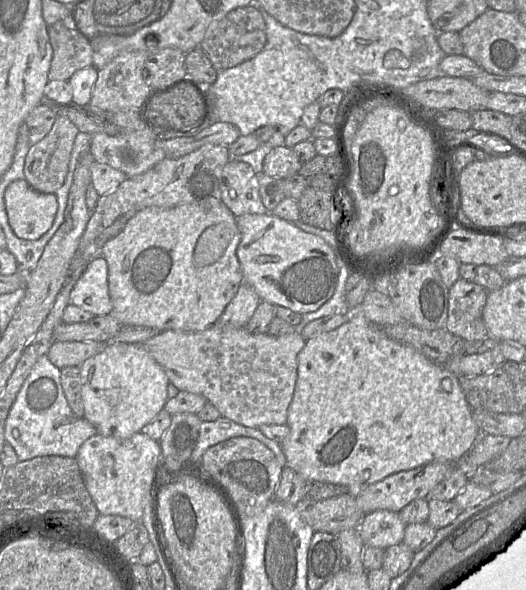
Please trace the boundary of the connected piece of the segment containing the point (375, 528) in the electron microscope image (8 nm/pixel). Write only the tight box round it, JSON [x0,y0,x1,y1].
[359,510,406,549]

